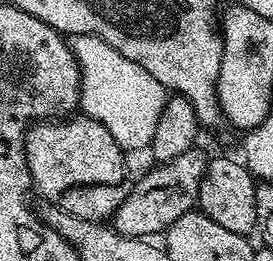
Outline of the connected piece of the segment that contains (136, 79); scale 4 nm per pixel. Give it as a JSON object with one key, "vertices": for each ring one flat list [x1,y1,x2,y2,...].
{"vertices":[[73,37,72,51,78,72,82,75,81,111,99,120,127,153,133,154,137,148,145,149,151,143,162,107,167,102,166,89,156,82,156,78,152,78,152,74,145,72,136,62,124,58,100,38]]}

